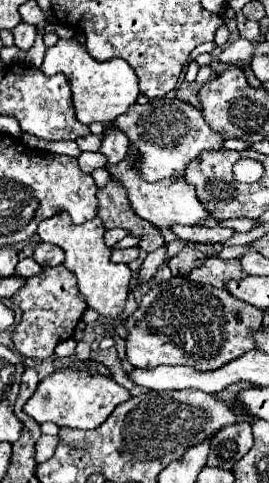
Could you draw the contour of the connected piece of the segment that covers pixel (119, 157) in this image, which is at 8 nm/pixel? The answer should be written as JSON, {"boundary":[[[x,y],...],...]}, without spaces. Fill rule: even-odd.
{"boundary":[[[118,130],[108,132],[104,142],[102,142],[102,148],[100,148],[100,152],[108,158],[106,166],[114,166],[114,164],[122,162],[126,158],[126,154],[128,154],[128,144],[130,142],[122,132],[118,132]]]}

